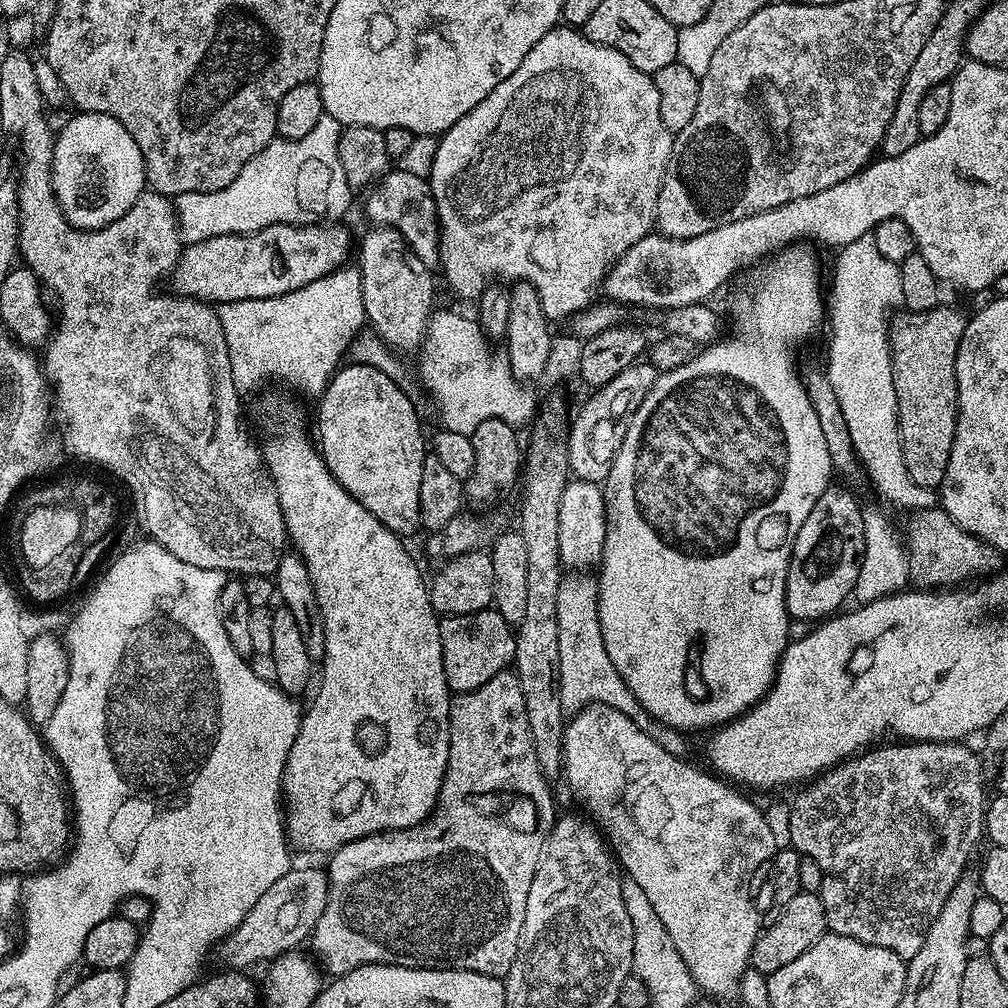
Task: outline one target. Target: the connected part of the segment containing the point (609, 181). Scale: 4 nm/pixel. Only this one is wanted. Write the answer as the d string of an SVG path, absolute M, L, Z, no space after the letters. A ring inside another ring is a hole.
M557 26L547 32L522 58L522 66L510 74L470 114L466 114L454 126L439 137L438 154L434 154L436 168L436 189L432 191L432 201L436 203L437 220L444 216L440 223L440 259L443 275L452 272L456 280L481 280L483 277L501 276L506 282L529 280L539 289L544 298L548 298L552 288L561 288L556 304L562 311L584 310L593 303L592 291L598 285L608 269L623 256L634 242L649 235L656 222L658 194L664 181L664 171L672 153L673 133L662 126L662 114L658 114L658 90L655 79L649 73L638 70L622 54L613 48L602 46L588 39L583 31L572 26Z

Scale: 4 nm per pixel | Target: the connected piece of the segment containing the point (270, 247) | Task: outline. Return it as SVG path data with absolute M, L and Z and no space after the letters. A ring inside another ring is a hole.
M336 222L319 226L272 224L257 232L235 232L189 244L181 251L170 281L179 295L216 306L281 296L335 272L347 261L348 232L340 226Z

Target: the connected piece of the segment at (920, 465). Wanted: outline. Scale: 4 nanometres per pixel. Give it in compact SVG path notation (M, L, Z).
M944 306L925 312L900 310L895 315L887 325L888 349L892 352L902 454L910 478L918 486L936 490L945 474L956 429L956 355L966 316Z

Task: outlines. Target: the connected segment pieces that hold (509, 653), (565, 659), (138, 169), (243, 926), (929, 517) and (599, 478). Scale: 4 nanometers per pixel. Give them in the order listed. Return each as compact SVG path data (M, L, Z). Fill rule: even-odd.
M495 610L471 612L449 616L440 620L442 662L449 689L453 693L478 690L494 674L505 671L516 655L516 638L513 625L508 624Z
M568 576L561 579L558 586L558 695L560 707L565 713L575 714L590 704L605 704L630 718L642 734L654 738L658 746L668 752L683 753L684 740L675 728L668 728L650 716L642 705L634 698L632 691L626 686L622 674L610 662L610 654L606 654L606 642L602 642L602 628L598 614L598 584L588 576Z
M80 112L58 132L52 145L52 190L69 224L104 228L129 212L145 188L142 150L120 120L101 112Z
M293 867L285 876L278 878L278 882L258 898L258 902L254 902L250 914L246 914L246 918L242 918L239 926L223 941L224 956L232 963L229 965L244 970L247 964L263 965L286 952L299 949L300 943L311 937L318 918L322 918L327 897L328 873L323 867Z
M939 506L921 508L911 513L912 521L908 524L908 542L906 540L906 555L908 564L908 575L913 585L924 590L936 590L941 586L960 586L963 580L968 580L971 576L984 576L995 573L1001 567L1001 553L991 548L985 540L971 536L962 526L958 526L950 517L944 513L944 509Z
M637 362L618 374L604 387L595 389L592 397L580 408L576 417L571 417L567 431L566 463L568 471L577 480L585 480L591 484L603 485L610 474L610 466L620 449L622 438L628 429L630 413L634 406L628 402L628 392L648 393L644 384L648 384L651 367L647 363Z

